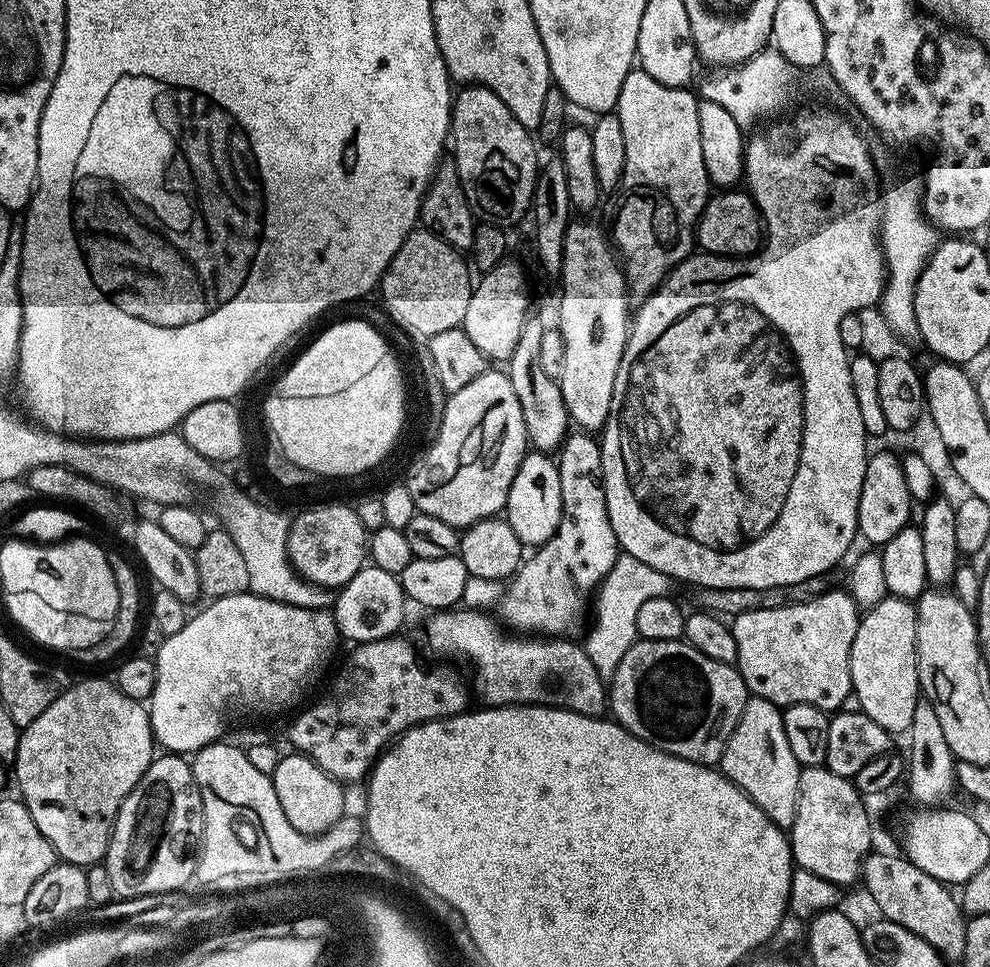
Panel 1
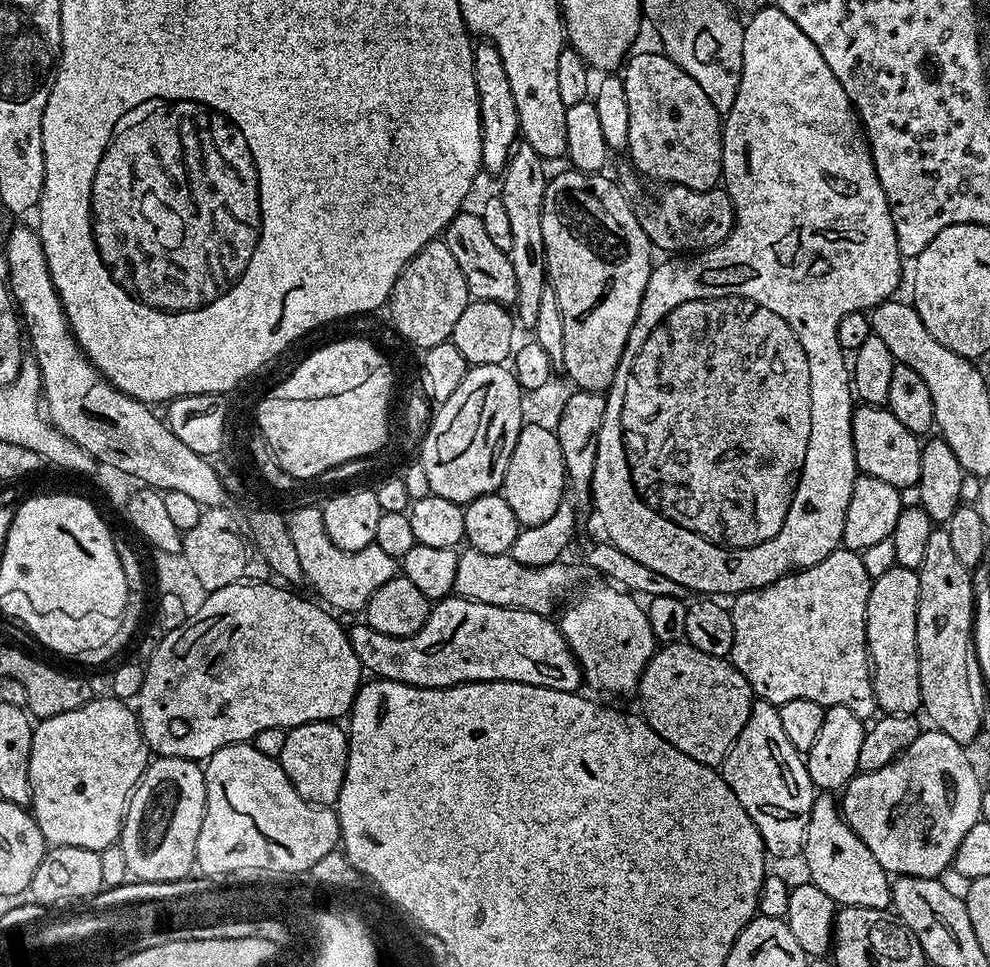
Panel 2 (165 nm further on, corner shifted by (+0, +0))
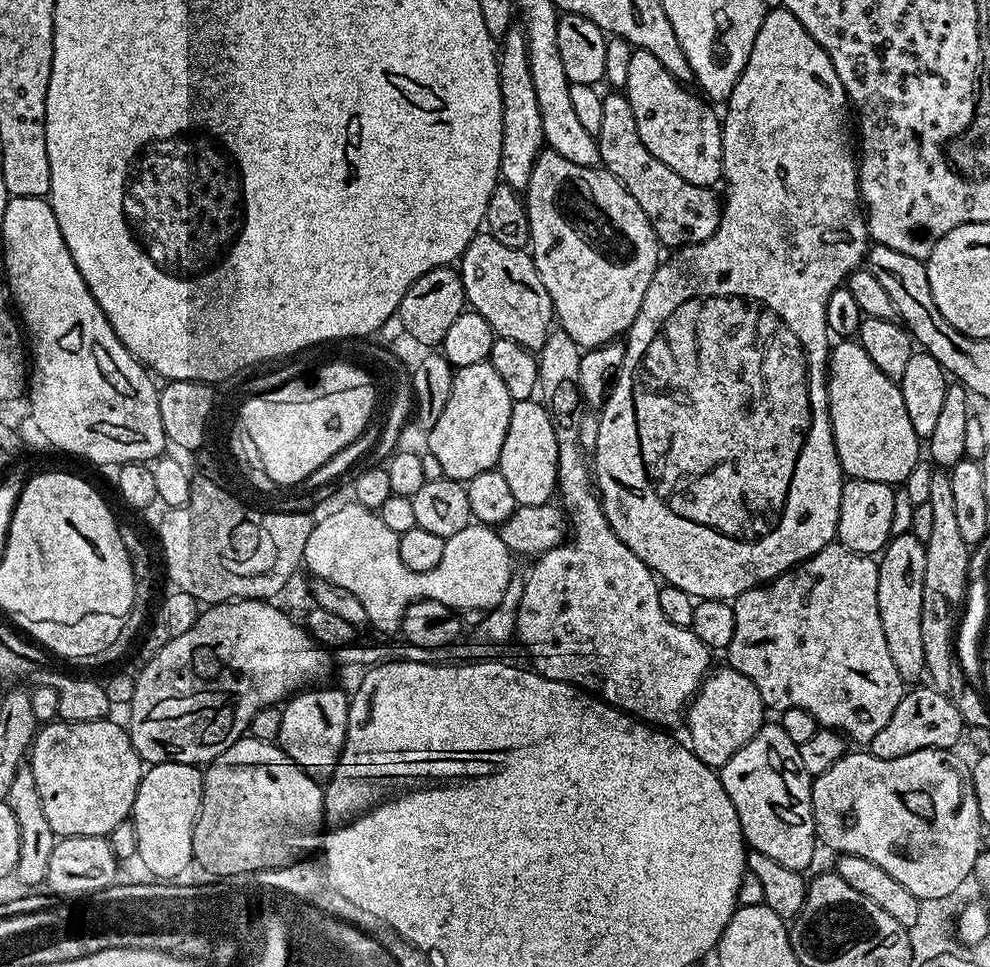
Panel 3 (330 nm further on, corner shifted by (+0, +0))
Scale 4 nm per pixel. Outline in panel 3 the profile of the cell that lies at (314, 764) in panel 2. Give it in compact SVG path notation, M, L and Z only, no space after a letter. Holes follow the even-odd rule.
M324 686L305 687L283 705L282 730L278 730L275 743L310 778L327 782L340 763L346 742L350 696L340 688L322 687Z

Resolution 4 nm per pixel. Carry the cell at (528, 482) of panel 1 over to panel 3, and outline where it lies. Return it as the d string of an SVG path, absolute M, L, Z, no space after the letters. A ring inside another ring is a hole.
M539 399L517 400L510 414L510 426L506 430L506 442L502 442L502 454L498 471L510 485L519 506L542 506L557 495L558 438L552 413Z

